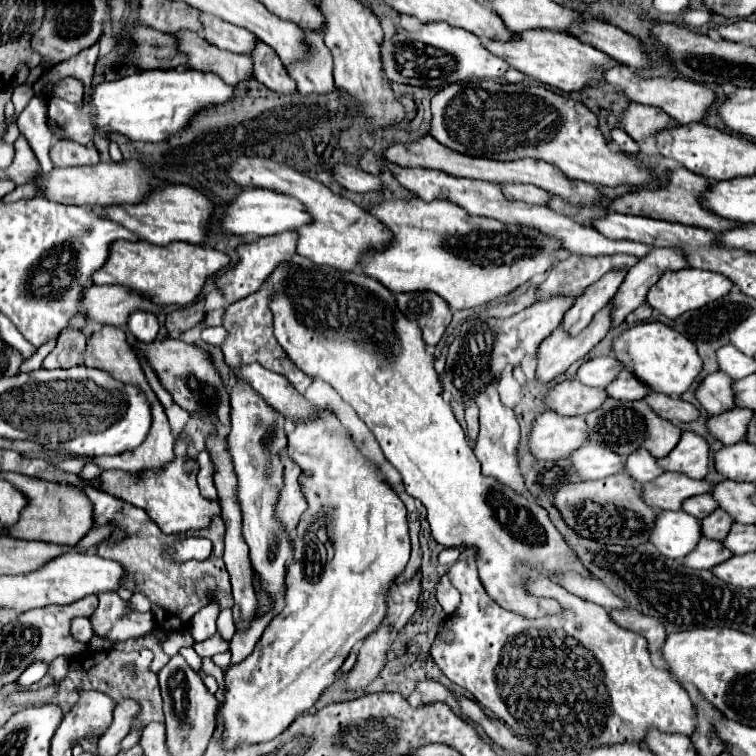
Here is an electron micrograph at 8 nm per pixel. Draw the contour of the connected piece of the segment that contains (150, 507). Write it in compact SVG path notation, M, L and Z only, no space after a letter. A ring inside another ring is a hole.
M174 458L164 470L146 470L140 476L128 472L106 470L98 478L104 492L130 502L142 508L156 524L162 528L164 534L186 534L190 530L204 530L210 526L214 516L220 514L220 502L208 500L200 494L196 476L198 476L198 462L192 458Z

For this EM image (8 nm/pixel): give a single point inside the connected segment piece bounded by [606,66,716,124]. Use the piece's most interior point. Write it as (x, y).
(685, 101)

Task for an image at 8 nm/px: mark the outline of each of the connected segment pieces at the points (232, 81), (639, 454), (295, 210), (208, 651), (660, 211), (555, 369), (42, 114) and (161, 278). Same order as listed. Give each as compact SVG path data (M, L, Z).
M180 30L180 50L188 54L190 68L218 74L226 84L236 86L248 78L254 78L254 62L244 54L230 54L218 50L214 44L200 38L196 32Z
M638 448L634 454L630 454L630 456L626 458L624 470L626 470L626 474L628 474L630 478L634 478L638 484L650 482L650 480L654 480L658 474L662 474L662 468L658 468L656 458L654 458L648 450L642 450L642 448Z
M246 188L226 210L226 216L220 222L220 230L222 232L230 232L236 236L272 236L272 234L280 234L286 230L296 230L304 224L310 224L310 212L306 210L306 206L288 196L288 194L278 194L274 190L264 190L264 188Z
M214 634L212 638L208 638L204 642L194 642L192 648L198 652L200 658L212 658L218 652L228 652L230 650L230 644L224 642L218 634Z
M678 168L670 172L670 184L666 188L640 188L636 192L624 194L616 198L610 208L620 212L620 214L636 214L636 216L646 216L646 218L656 218L656 220L666 220L666 222L678 222L686 226L698 226L712 230L716 234L722 234L726 230L732 230L738 222L728 220L728 218L718 218L718 214L712 214L702 206L702 194L708 190L708 180L704 176L698 176L686 168Z
M612 300L602 308L594 320L576 336L570 336L562 326L558 326L538 348L538 368L536 376L542 382L554 380L560 372L582 356L586 356L610 330L612 322Z
M32 98L18 116L18 128L28 138L43 174L48 174L53 169L49 151L54 144L54 136L50 134L46 120L46 102L42 98Z
M118 240L110 248L106 266L94 274L94 284L122 284L154 300L154 304L194 304L204 288L204 282L218 270L230 264L230 256L208 246L194 246L188 242L174 242L170 246L156 246L150 242Z

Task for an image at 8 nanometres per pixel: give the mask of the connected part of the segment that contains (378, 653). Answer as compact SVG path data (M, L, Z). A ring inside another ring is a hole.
M382 622L376 632L376 638L370 638L362 644L358 662L356 662L354 670L346 676L346 688L350 688L350 690L364 688L378 676L378 672L382 670L382 666L386 662L386 652L390 648L392 640L394 640L394 634L390 634L390 628Z

